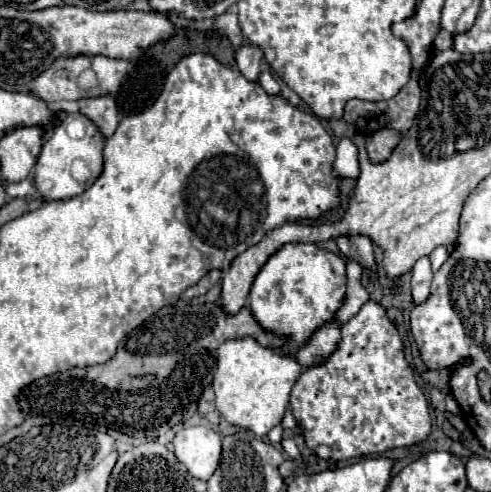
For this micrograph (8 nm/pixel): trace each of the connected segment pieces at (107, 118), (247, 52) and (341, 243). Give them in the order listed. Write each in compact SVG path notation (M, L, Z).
M111 96L81 98L79 108L81 108L81 114L85 114L99 128L103 138L109 138L115 132L119 118L117 118L117 104Z
M253 44L241 46L241 48L237 48L235 60L237 60L239 72L241 72L249 82L257 82L257 78L259 78L259 74L261 74L261 68L263 68L263 52L261 52L261 48L257 48L257 46L253 46Z
M351 234L351 236L337 236L335 238L337 246L339 246L339 252L345 256L345 258L355 258L357 262L361 262L361 266L365 270L371 270L373 268L373 262L375 262L375 256L373 256L373 244L367 236L363 234Z

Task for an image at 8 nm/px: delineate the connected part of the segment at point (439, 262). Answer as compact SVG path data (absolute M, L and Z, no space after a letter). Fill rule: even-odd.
M437 246L433 252L431 252L431 264L433 264L433 272L437 272L441 266L443 266L443 262L447 260L447 256L449 256L449 248L447 246Z

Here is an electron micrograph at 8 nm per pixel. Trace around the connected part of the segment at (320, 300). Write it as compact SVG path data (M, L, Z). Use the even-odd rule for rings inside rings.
M289 242L283 244L257 272L247 296L247 306L265 330L287 336L287 344L297 348L337 312L345 298L345 288L347 272L343 256L329 252L319 244Z

